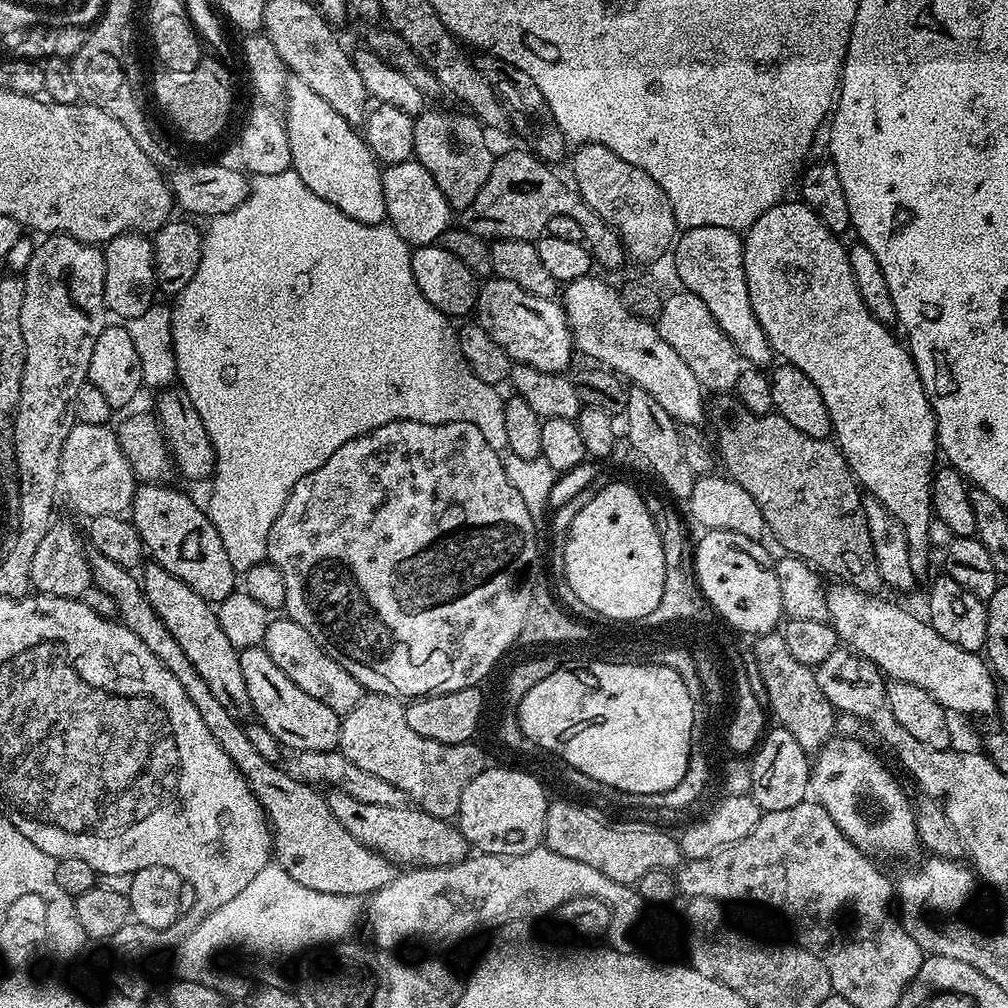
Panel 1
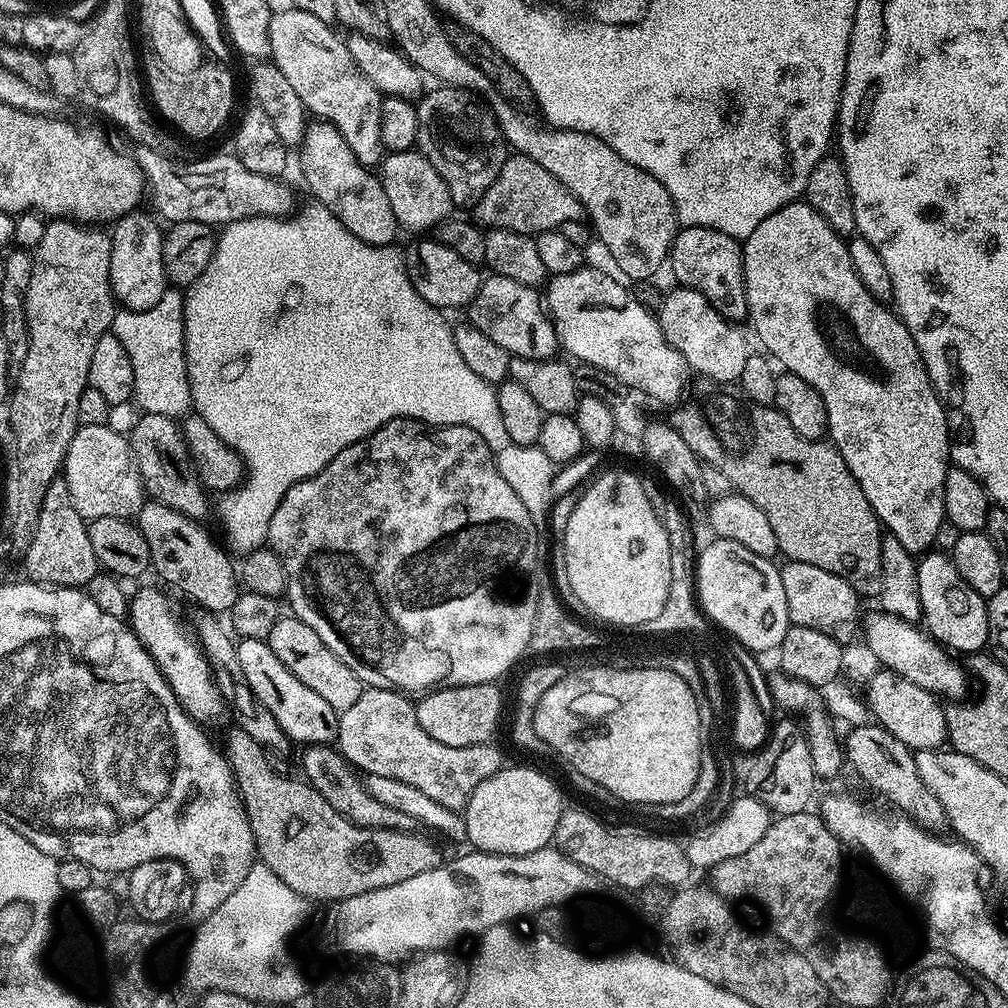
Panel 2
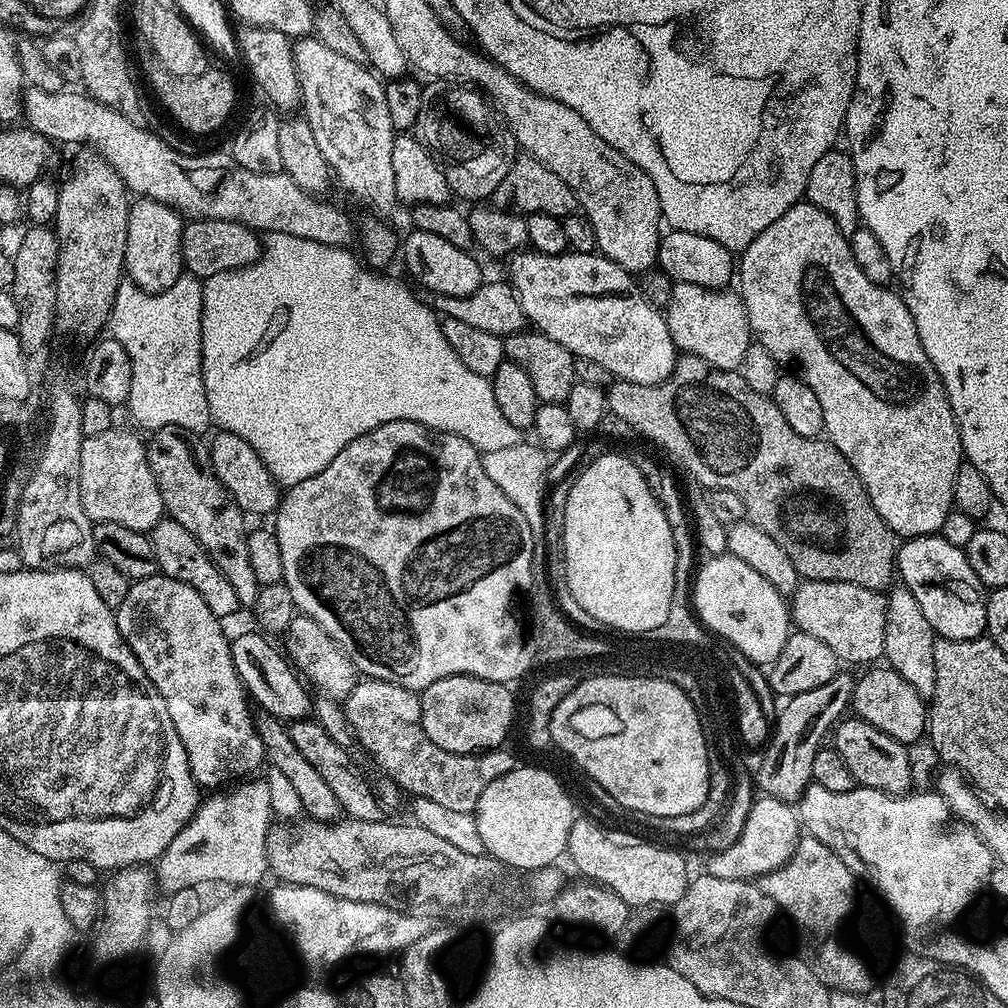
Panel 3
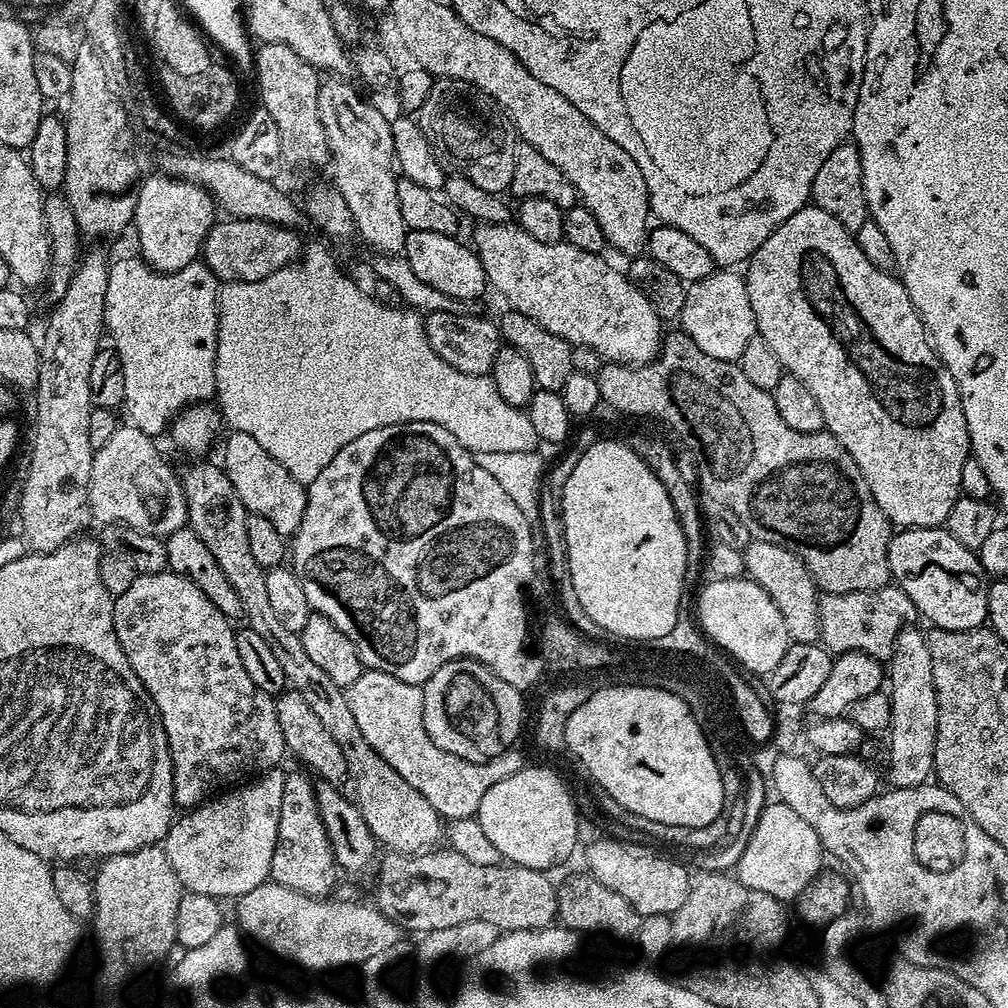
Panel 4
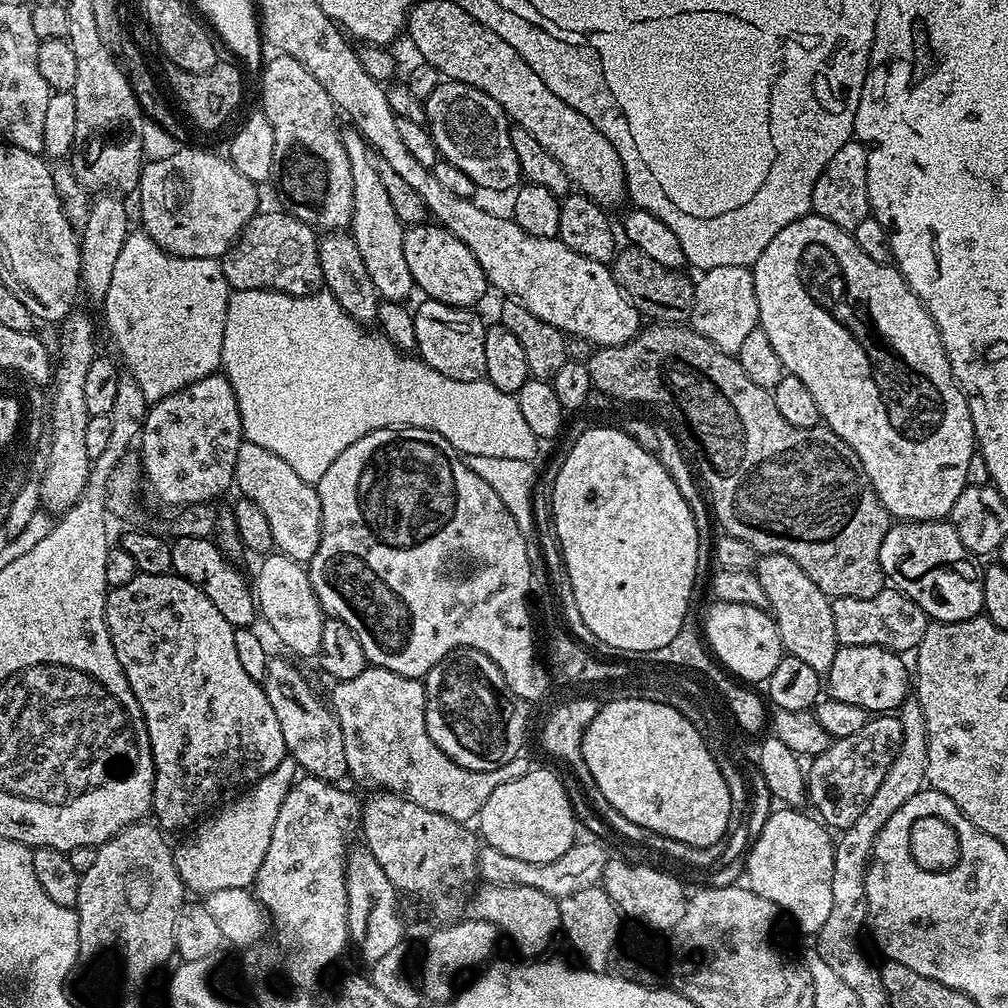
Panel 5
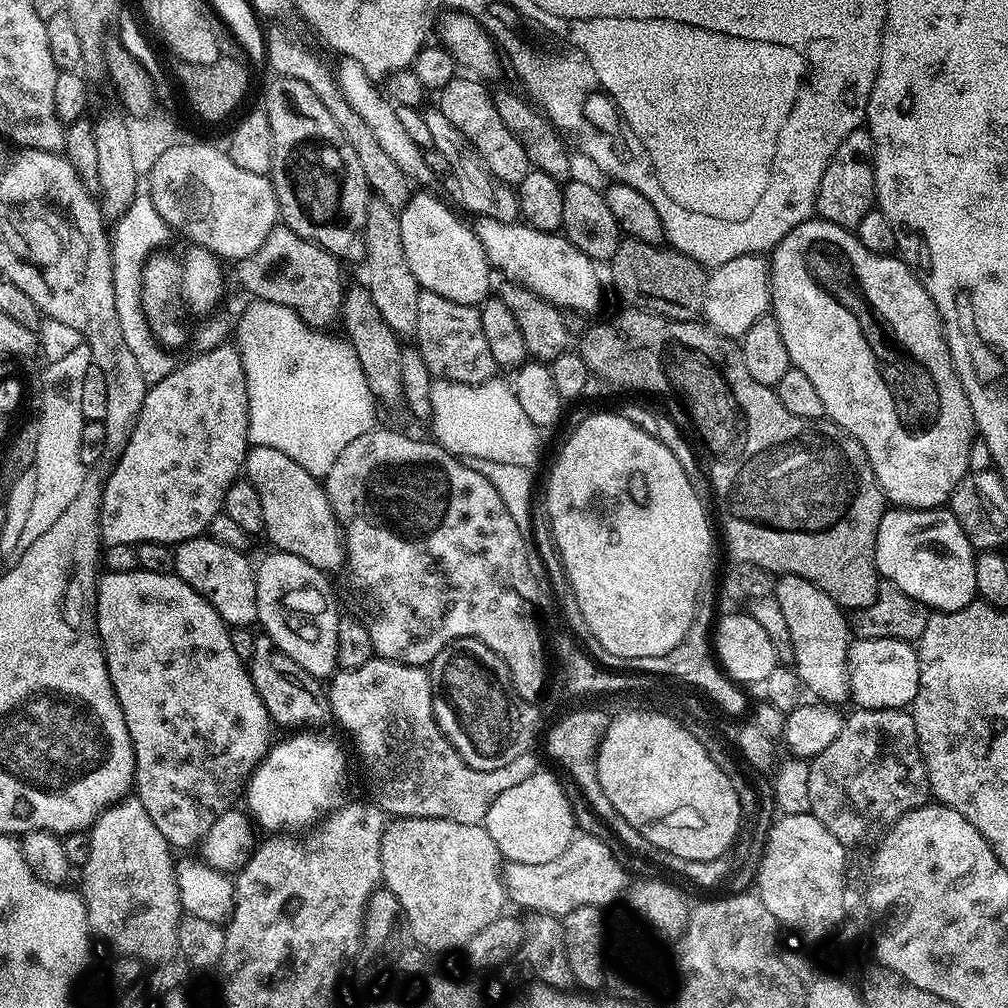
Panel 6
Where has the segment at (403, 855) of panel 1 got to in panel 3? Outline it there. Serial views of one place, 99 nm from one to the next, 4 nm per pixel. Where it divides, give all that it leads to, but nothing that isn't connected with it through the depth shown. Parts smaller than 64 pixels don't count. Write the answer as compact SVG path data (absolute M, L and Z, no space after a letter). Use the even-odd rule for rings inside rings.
M314 718L291 721L287 725L287 730L294 746L298 746L298 751L306 757L310 766L314 766L314 770L322 774L322 779L330 786L330 790L334 790L345 817L352 820L381 819L380 797L377 791L368 785L368 780L360 773L359 766L352 761L353 753L349 749L338 746L338 742L334 742L334 738L330 738L330 734L326 734L326 730L322 730L322 726Z

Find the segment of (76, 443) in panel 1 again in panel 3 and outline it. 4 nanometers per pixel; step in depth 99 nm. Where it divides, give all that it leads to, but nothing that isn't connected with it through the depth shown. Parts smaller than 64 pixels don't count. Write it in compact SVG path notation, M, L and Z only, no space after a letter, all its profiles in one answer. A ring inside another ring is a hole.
M113 430L84 437L80 451L80 493L86 514L98 524L118 522L118 526L130 526L130 530L148 534L166 516L158 482L154 482L150 470L145 441L132 432Z

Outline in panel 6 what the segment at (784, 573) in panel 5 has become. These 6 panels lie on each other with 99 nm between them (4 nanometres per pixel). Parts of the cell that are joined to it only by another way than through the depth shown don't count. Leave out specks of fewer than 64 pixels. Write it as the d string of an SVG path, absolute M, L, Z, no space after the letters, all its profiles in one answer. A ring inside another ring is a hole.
M780 576L775 581L774 595L779 609L786 618L787 629L790 630L790 640L794 646L794 667L800 675L800 683L805 689L813 692L813 697L819 698L825 704L843 705L843 700L849 699L848 690L848 645L850 643L850 620L845 609L830 598L814 582L801 576Z

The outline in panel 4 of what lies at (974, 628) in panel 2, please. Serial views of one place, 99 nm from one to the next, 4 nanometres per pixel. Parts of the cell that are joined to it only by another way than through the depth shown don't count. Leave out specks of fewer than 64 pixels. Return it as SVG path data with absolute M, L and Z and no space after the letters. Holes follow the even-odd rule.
M947 528L897 531L888 544L888 565L895 587L901 588L910 602L914 602L917 613L925 616L929 625L961 632L981 627L987 621L988 584L980 573L977 553L962 546L962 542L950 535Z

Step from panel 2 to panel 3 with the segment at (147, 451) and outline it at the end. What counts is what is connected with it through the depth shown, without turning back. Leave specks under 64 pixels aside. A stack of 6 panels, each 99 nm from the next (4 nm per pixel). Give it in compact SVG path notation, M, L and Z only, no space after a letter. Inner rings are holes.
M178 426L157 428L149 436L152 437L147 437L146 440L148 461L150 470L154 474L154 482L158 482L158 490L162 494L165 513L182 526L186 526L186 530L190 530L190 534L194 534L194 538L198 538L198 542L206 550L208 557L216 563L218 570L222 570L222 578L226 578L226 582L230 582L230 586L234 586L234 594L238 594L240 605L255 605L262 586L258 582L258 578L254 578L254 570L250 567L250 554L246 551L249 533L249 529L244 528L246 514L236 505L236 499L226 490L226 486L222 486L222 482L218 482L212 469L209 445L205 441L203 444L200 441L203 439L197 433L182 430Z

